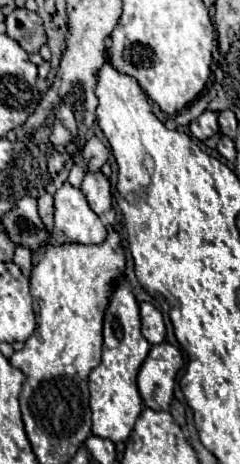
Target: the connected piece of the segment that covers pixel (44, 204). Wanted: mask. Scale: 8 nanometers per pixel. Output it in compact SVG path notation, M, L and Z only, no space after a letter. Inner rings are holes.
M43 194L37 198L37 206L39 206L39 218L43 220L43 226L47 228L47 234L53 232L53 196L51 194Z

